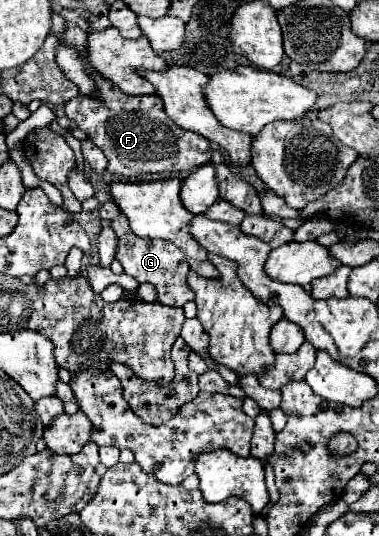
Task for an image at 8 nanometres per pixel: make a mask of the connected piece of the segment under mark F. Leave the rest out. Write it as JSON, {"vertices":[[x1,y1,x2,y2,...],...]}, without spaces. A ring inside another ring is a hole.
{"vertices":[[94,73,94,81,98,81,98,93,102,93,102,101,94,101,92,97,78,97,76,101,68,101,64,109,66,117,72,119,82,131,86,131,88,139,106,153,110,173,136,179,148,173,190,173,196,167,208,163,210,141,198,133,174,125,174,121,166,117,158,97,126,97,118,93,110,81,102,81,98,73]]}

